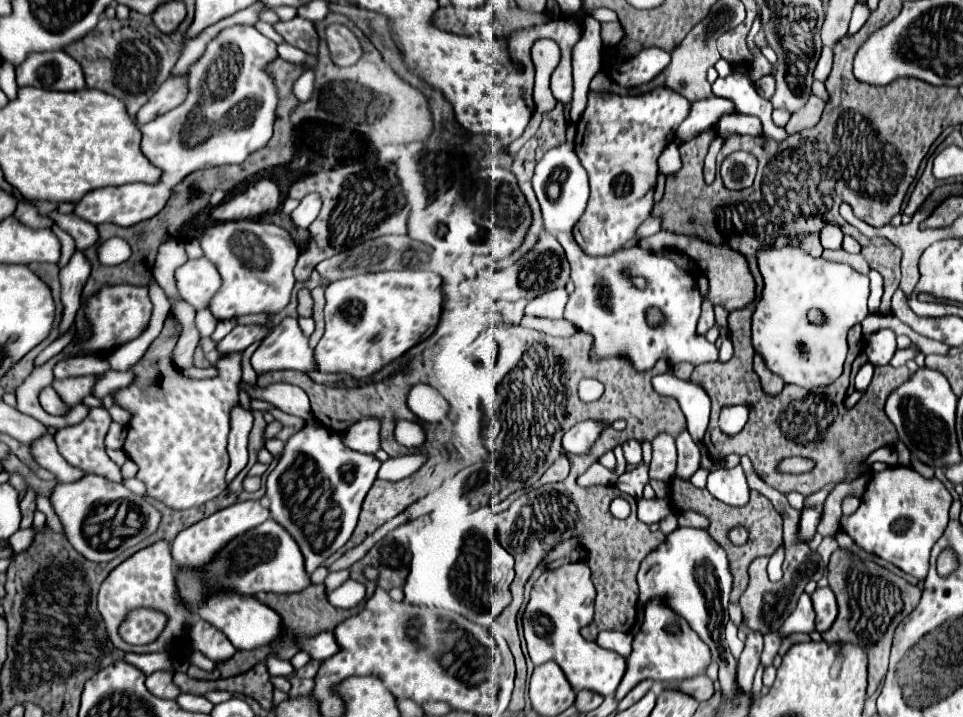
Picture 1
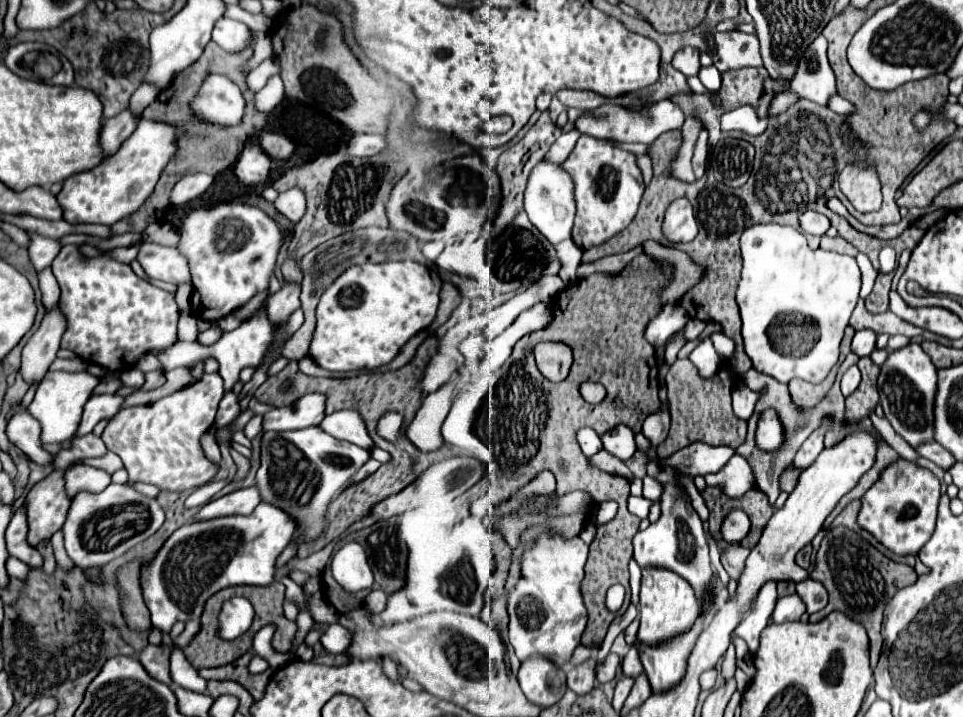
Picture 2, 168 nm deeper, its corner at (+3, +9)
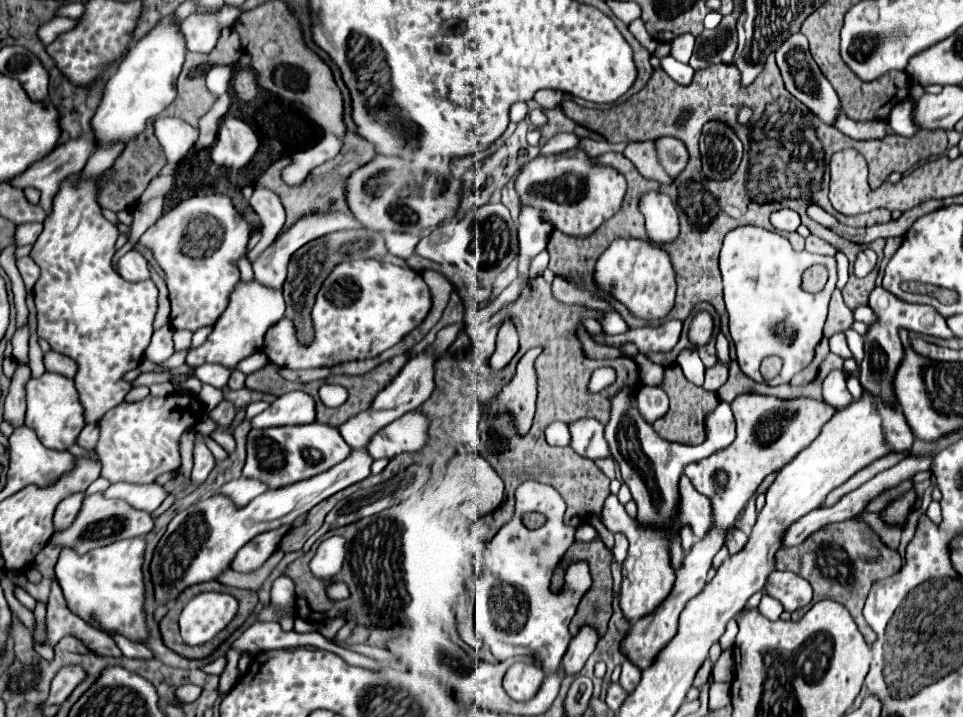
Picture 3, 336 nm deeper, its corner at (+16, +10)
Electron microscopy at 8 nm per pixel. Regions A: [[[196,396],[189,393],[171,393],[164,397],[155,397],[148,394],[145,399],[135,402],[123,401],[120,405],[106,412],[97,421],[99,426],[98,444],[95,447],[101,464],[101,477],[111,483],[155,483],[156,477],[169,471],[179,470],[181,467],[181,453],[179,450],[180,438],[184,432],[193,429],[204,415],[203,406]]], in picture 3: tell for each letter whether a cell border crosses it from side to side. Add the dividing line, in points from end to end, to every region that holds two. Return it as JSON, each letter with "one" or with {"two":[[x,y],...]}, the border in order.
{"A":"one"}

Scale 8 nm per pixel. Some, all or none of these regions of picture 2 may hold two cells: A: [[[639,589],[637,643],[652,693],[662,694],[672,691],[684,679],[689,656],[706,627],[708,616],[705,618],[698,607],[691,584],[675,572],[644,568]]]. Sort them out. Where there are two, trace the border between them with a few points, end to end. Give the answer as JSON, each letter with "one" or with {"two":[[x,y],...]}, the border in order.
{"A":{"two":[[701,612],[693,625],[683,634],[655,645],[638,645]]}}

